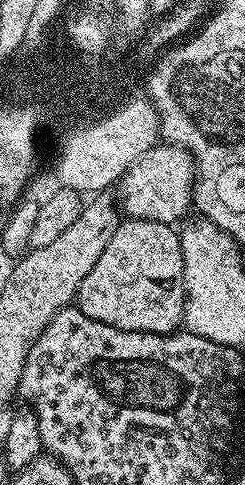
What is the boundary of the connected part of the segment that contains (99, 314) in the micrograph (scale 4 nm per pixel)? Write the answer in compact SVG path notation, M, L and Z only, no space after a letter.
M132 218L119 221L108 248L84 276L76 299L78 309L100 324L128 332L172 334L186 316L184 256L179 231L171 223Z

